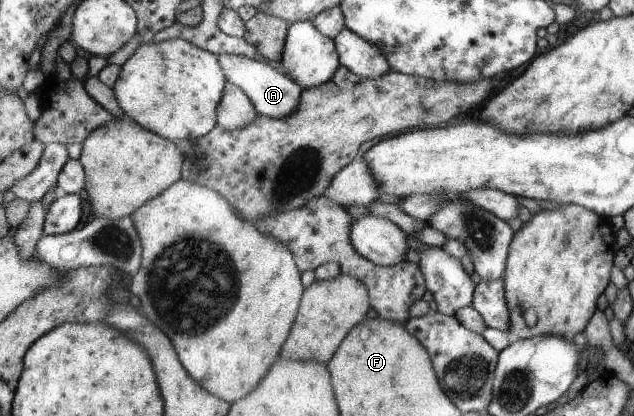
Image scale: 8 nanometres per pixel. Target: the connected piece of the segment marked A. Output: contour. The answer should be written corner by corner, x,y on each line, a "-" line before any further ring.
219,53
216,54
216,59
224,71
225,80
243,90
245,96
249,97
256,112
260,115
280,119
285,115
290,115
290,112
296,109
302,88
295,81
280,73
279,69
243,55

